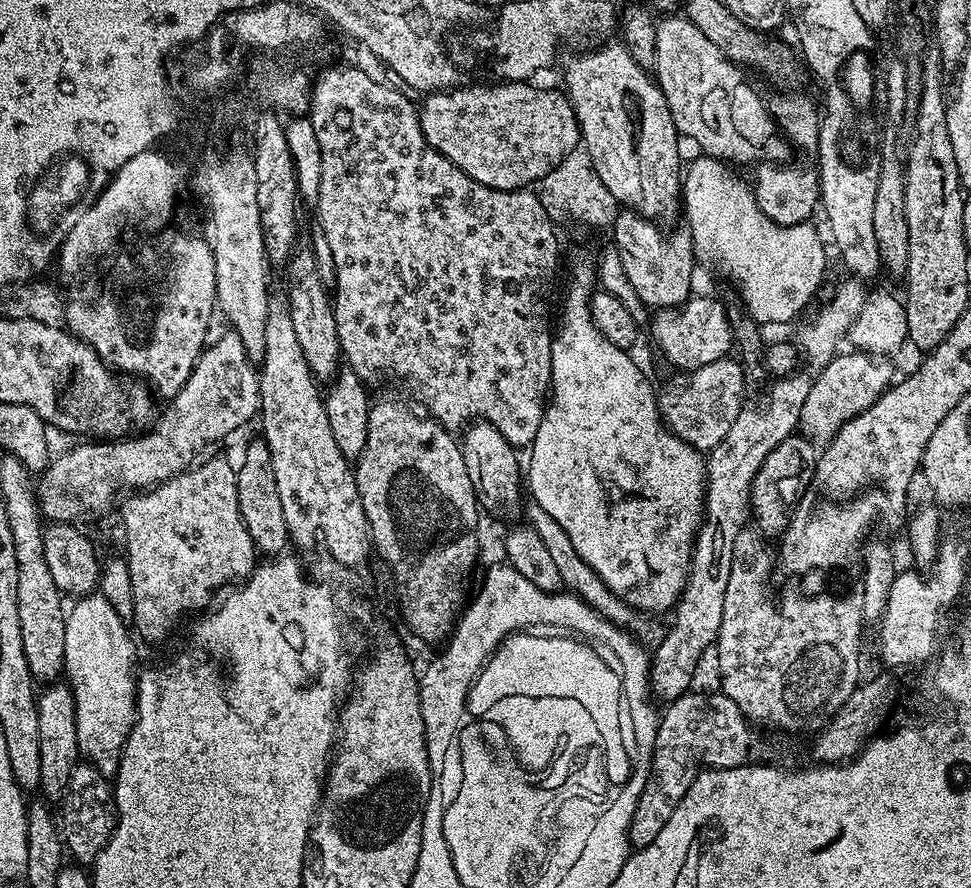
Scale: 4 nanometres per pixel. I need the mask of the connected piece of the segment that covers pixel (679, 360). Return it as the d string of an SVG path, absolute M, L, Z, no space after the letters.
M693 295L678 308L662 308L652 320L652 336L660 352L676 368L693 370L707 363L718 362L726 356L724 348L732 348L734 337L732 325L726 315L725 305L712 296Z

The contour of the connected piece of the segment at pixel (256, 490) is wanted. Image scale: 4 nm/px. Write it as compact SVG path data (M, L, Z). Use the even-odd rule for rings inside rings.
M254 438L246 449L242 466L236 469L238 486L238 510L242 510L242 522L250 530L257 553L280 554L289 547L286 518L282 514L282 502L278 498L278 482L274 482L274 462L270 462L270 450L263 438Z

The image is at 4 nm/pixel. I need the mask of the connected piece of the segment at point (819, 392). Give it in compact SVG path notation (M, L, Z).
M848 350L848 353L846 352L836 355L821 372L815 373L812 385L810 386L810 394L806 394L806 402L800 411L799 431L813 442L820 442L820 440L821 442L827 442L831 440L836 435L836 431L846 421L853 420L855 416L862 414L883 392L888 391L890 385L893 383L893 361L891 359L877 358L875 355L859 350Z

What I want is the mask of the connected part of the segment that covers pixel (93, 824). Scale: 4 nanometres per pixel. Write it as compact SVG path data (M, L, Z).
M77 762L70 770L70 782L59 801L58 823L60 835L69 857L77 865L88 866L108 845L114 827L114 788L109 777L103 776L89 762Z

